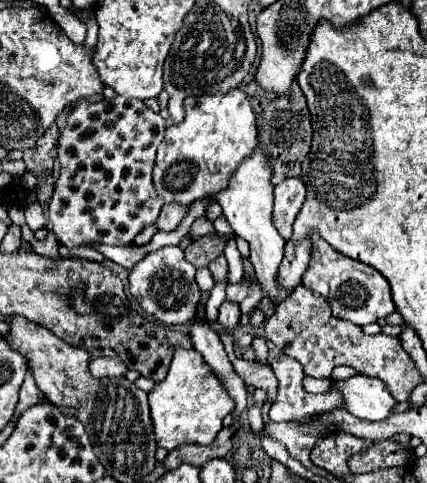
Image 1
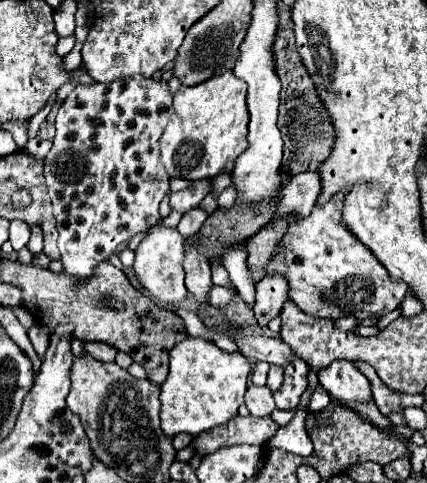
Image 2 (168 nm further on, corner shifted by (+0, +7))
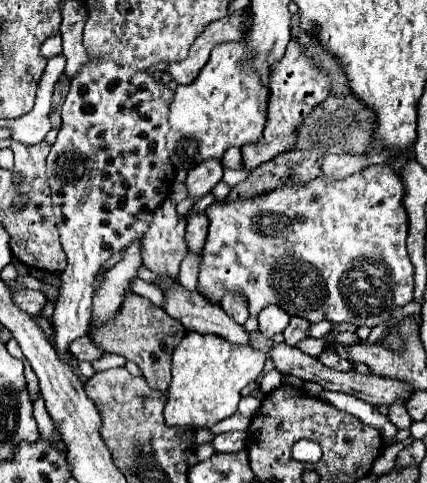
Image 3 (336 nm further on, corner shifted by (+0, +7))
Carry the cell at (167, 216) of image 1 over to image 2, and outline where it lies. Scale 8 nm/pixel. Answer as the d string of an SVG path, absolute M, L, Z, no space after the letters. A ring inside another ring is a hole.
M199 180L199 182L191 182L187 188L179 190L179 192L171 192L171 208L179 210L181 214L185 214L191 208L197 208L201 204L201 200L211 192L211 182L209 180Z

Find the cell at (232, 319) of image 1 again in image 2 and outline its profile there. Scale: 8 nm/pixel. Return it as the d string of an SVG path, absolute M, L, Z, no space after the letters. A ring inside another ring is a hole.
M211 286L211 292L207 294L207 302L211 306L217 306L217 308L229 304L233 298L235 298L235 292L227 290L227 288L221 288L221 286Z

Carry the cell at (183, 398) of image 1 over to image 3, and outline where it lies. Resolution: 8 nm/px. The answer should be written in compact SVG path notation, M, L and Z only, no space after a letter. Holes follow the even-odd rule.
M187 332L185 340L173 352L173 380L163 410L165 424L211 428L219 420L233 416L241 400L241 390L259 378L265 358L265 352L251 346L231 346L215 334Z

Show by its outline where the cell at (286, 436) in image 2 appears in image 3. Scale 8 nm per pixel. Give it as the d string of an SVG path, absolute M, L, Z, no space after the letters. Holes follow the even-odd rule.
M301 439L293 444L293 458L299 462L315 463L320 460L321 456L320 446L313 441Z

